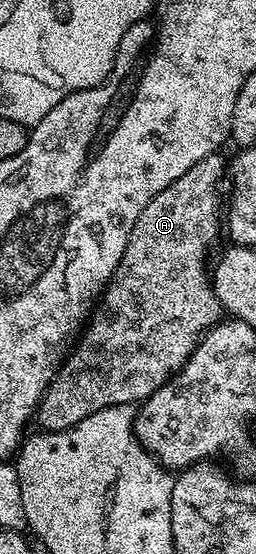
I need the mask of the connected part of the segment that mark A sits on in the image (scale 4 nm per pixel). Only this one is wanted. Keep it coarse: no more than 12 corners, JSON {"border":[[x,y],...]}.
{"border":[[228,161],[140,219],[38,405],[43,430],[145,401],[223,320],[206,256]]}

